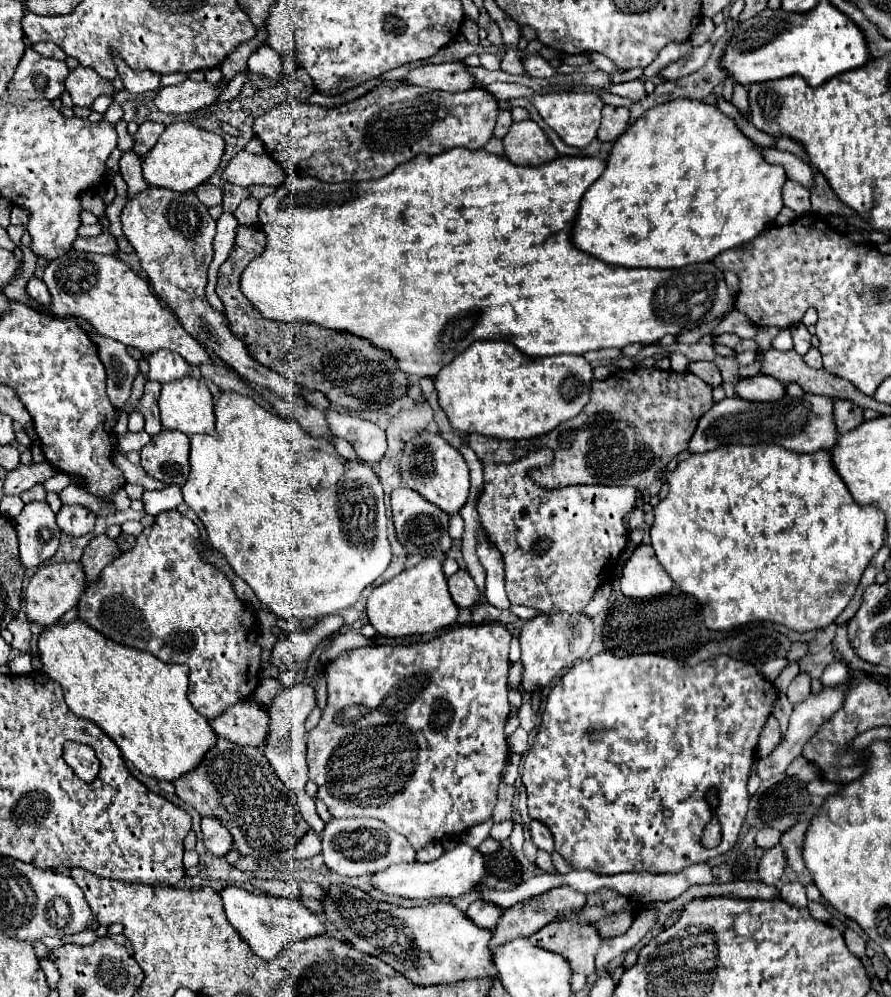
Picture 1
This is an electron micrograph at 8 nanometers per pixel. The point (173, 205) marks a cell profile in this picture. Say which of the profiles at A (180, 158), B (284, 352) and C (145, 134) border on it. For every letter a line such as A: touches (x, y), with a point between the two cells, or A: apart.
A: touches (170, 188)
B: touches (254, 358)
C: apart

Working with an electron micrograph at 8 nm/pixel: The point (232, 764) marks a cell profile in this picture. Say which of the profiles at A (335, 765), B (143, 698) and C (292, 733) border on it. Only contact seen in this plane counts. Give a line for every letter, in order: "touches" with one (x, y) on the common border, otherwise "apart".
A: apart
B: touches (198, 763)
C: touches (276, 773)

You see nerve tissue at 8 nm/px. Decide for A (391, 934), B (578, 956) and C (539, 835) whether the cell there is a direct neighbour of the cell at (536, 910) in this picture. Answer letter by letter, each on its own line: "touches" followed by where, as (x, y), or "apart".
A: touches (489, 943)
B: touches (540, 927)
C: apart

